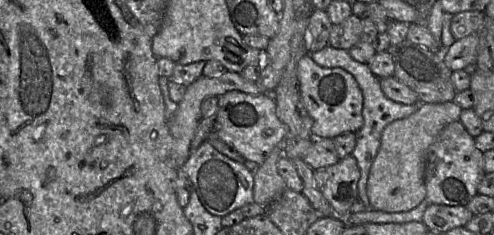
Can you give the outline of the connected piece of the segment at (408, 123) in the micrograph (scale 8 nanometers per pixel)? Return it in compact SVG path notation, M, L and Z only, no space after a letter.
M453 101L420 103L413 114L384 128L367 180L367 195L372 209L389 213L407 212L426 198L424 174L428 149L446 125L459 121L462 110Z

